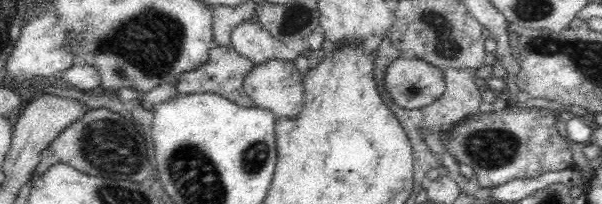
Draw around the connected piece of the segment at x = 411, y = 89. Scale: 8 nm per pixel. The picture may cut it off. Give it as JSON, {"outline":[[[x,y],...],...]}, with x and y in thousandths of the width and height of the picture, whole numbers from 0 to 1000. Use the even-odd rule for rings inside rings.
{"outline":[[[688,284],[656,289],[636,397],[648,480],[676,539],[716,515],[741,431],[736,348]]]}

